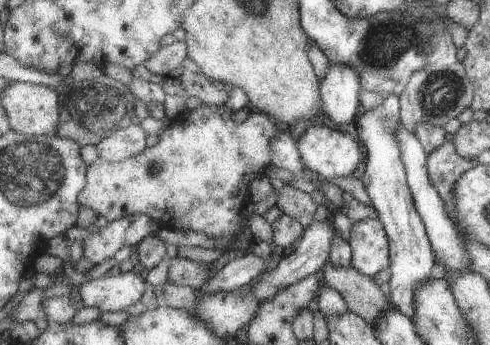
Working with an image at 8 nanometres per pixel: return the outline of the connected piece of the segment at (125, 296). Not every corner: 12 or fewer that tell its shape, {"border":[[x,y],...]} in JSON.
{"border":[[131,271],[82,284],[84,306],[118,312],[148,287]]}

